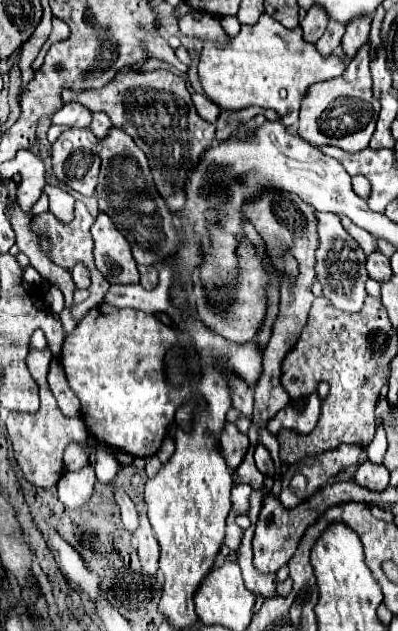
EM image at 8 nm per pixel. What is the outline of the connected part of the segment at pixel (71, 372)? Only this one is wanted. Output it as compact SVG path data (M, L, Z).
M101 303L99 307L93 307L93 309L79 321L79 325L75 327L75 331L73 331L71 335L67 335L67 339L65 339L65 343L63 343L63 351L61 351L61 365L65 367L67 381L69 381L71 389L75 391L75 395L77 395L79 401L81 401L81 419L83 419L85 427L89 429L89 433L91 433L97 441L101 441L101 443L105 443L105 445L109 445L109 447L115 447L115 449L119 449L119 451L125 451L125 453L131 455L131 457L151 457L151 455L155 455L155 453L159 451L159 447L161 447L161 443L163 443L163 439L165 439L165 435L167 435L167 427L173 423L173 417L175 417L177 407L183 405L183 403L193 395L193 393L191 393L193 385L173 387L173 385L167 381L165 355L167 355L169 349L173 349L177 343L179 343L179 333L177 333L173 327L167 327L165 323L161 323L155 315L147 315L147 313L137 311L137 309L117 309L117 307L109 305L109 303Z

